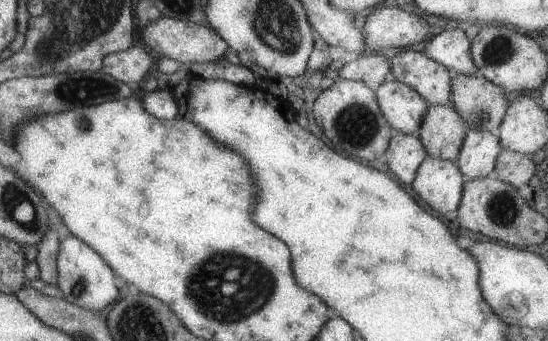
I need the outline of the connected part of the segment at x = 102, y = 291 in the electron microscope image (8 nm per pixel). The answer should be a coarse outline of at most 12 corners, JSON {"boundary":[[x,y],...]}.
{"boundary":[[75,236],[58,242],[61,298],[102,311],[119,290],[101,256]]}

